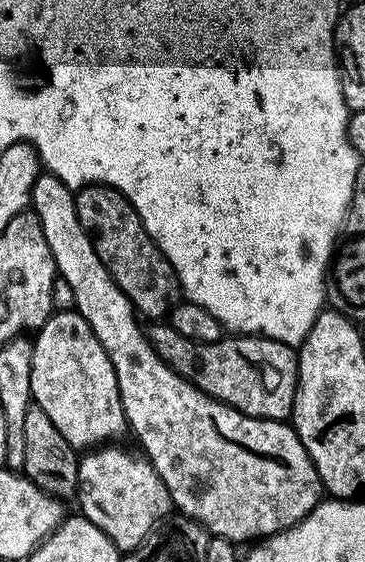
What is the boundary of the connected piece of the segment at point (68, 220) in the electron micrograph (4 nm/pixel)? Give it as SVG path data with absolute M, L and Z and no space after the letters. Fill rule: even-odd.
M42 172L33 185L31 209L39 216L39 224L43 224L43 236L47 236L47 248L51 248L56 273L67 280L67 284L71 284L77 313L87 320L91 332L95 332L115 368L128 429L133 429L134 436L141 441L145 449L144 457L155 468L159 480L167 484L167 492L174 507L178 511L181 509L180 513L184 517L200 522L210 535L225 538L234 544L253 544L302 522L322 501L323 487L315 464L292 425L288 421L272 422L266 418L252 418L209 397L199 387L176 374L159 357L150 339L137 327L139 318L133 303L122 294L108 268L99 260L93 240L81 226L77 215L74 191L63 184L63 180Z

